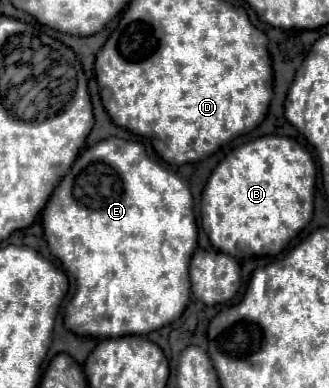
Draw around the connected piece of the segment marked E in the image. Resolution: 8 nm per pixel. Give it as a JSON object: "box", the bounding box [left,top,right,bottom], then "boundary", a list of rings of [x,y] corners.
{"box":[41,137,196,337],"boundary":[[[108,137],[86,151],[80,153],[68,175],[60,181],[56,191],[52,193],[48,205],[41,213],[41,222],[44,225],[44,237],[48,241],[50,253],[58,257],[66,269],[68,275],[76,279],[76,295],[72,297],[68,311],[66,311],[66,327],[76,335],[92,335],[92,337],[124,337],[124,335],[146,335],[150,331],[156,331],[160,327],[170,325],[176,321],[190,301],[190,277],[188,277],[188,265],[190,257],[196,249],[196,219],[194,219],[194,205],[192,205],[192,193],[186,187],[186,183],[174,175],[172,171],[162,165],[150,155],[146,155],[146,149],[138,141],[126,141],[120,137]]]}

